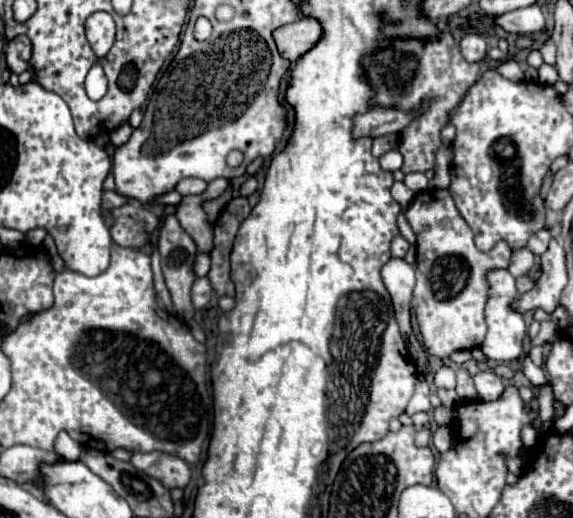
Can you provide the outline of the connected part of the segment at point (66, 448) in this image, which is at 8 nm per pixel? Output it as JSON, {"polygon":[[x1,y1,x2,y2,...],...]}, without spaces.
{"polygon":[[62,431,62,433,58,435,58,439,56,439,56,451,58,451,60,455,64,455,66,459,76,461,76,459,80,457,80,453,82,453,82,445,80,445,78,441,74,441,66,431]]}

